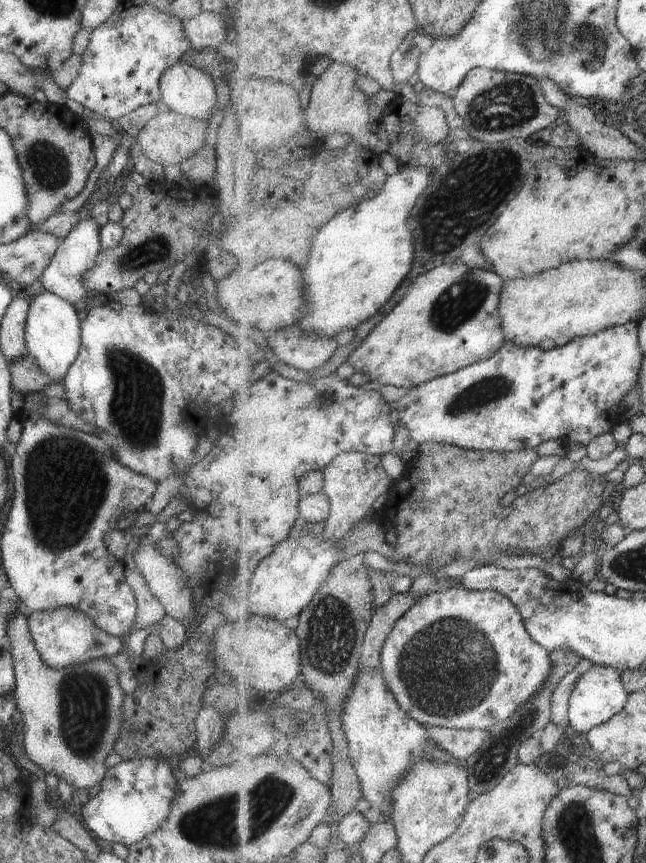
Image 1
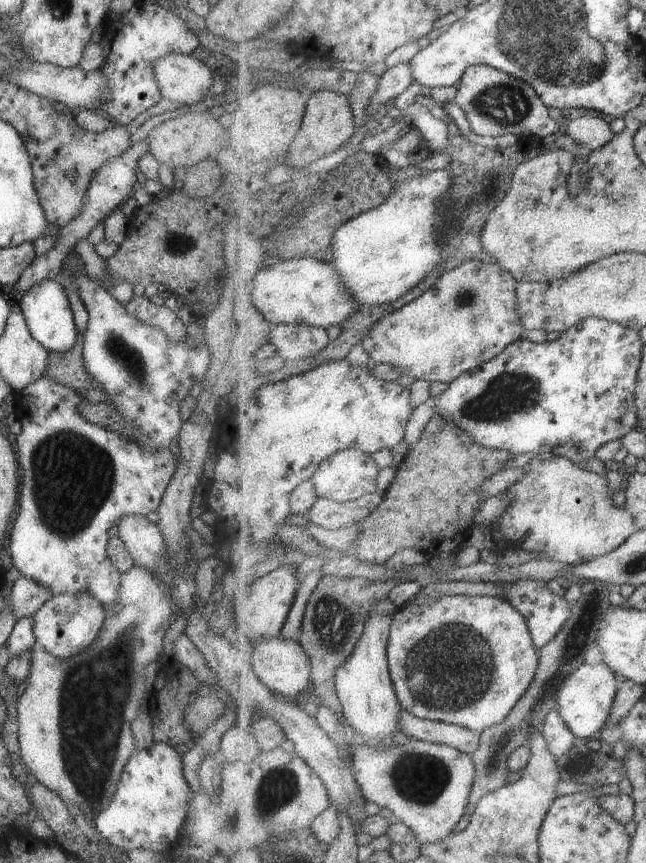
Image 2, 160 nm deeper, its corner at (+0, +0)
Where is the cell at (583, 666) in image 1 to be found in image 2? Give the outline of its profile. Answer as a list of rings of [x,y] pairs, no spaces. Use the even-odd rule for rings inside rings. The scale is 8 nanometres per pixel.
[[[556,709],[545,718],[541,735],[545,738],[553,758],[567,754],[573,748],[573,742],[577,738],[576,734],[571,732],[571,728],[565,724],[565,720],[561,718],[561,712]]]

